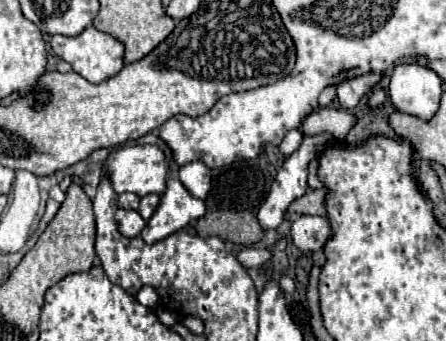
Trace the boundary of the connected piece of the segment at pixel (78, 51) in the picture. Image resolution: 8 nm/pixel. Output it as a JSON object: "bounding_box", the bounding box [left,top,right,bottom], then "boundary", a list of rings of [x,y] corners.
{"bounding_box":[52,26,124,82],"boundary":[[[88,26],[82,34],[78,34],[76,38],[66,38],[66,36],[52,36],[52,50],[56,56],[60,56],[62,60],[70,62],[72,68],[84,76],[88,82],[104,82],[112,76],[116,76],[122,66],[124,66],[124,44],[120,40],[116,40],[114,36],[96,30],[94,26]]]}

